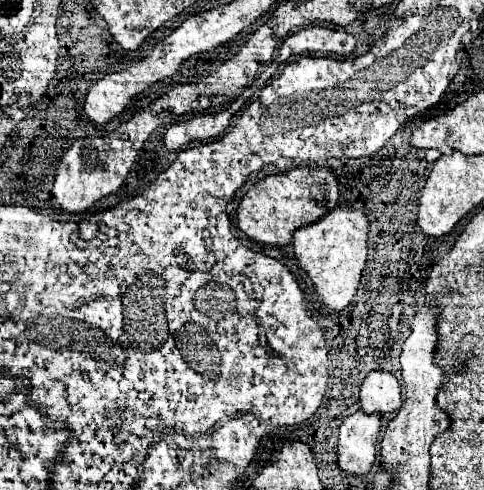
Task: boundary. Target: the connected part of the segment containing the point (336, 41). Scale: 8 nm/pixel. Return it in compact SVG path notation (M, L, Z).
M323 26L301 28L299 32L285 38L285 44L293 54L317 52L317 54L339 54L349 56L355 50L355 38L343 30L331 30Z

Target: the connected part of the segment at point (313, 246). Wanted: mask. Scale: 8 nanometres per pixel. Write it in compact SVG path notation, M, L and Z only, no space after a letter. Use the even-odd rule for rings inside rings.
M337 206L319 222L303 226L293 234L295 256L301 268L309 274L319 294L319 302L337 304L345 294L349 296L351 292L357 292L361 272L367 262L367 232L369 220L361 210Z

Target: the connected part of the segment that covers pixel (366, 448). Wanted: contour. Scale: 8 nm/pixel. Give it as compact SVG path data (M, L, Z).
M355 412L343 420L337 442L337 464L347 474L367 474L375 462L375 444L381 432L381 414Z

